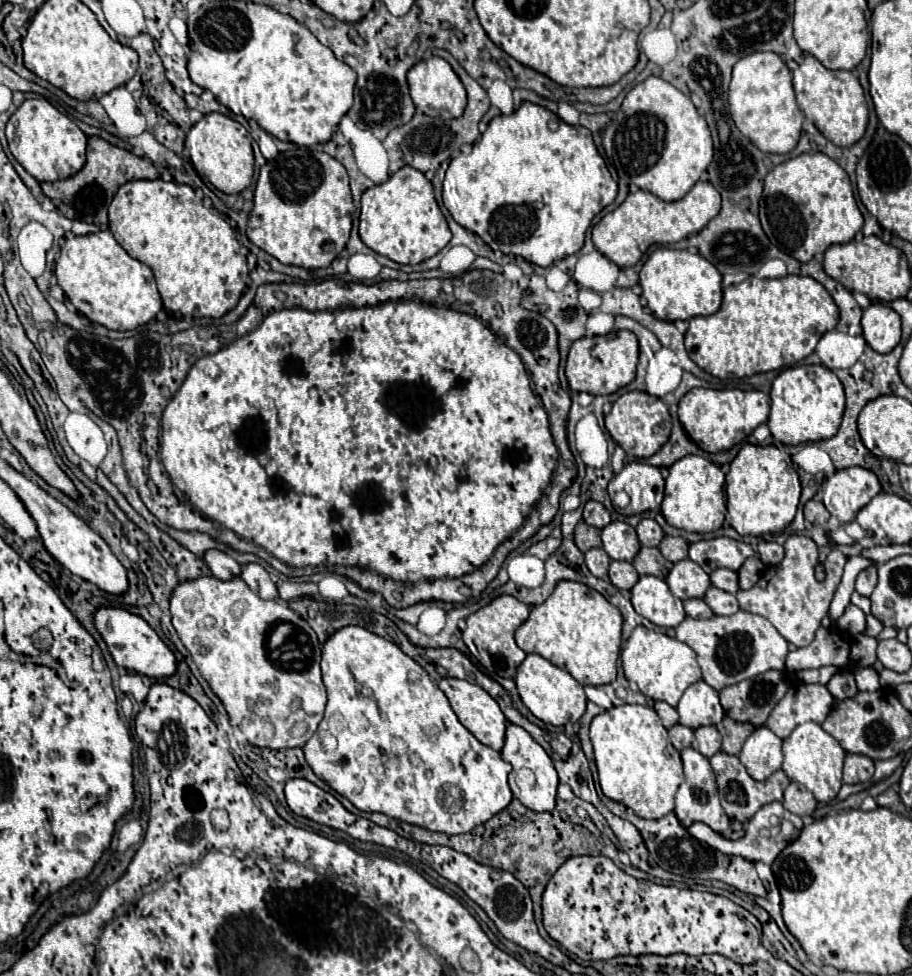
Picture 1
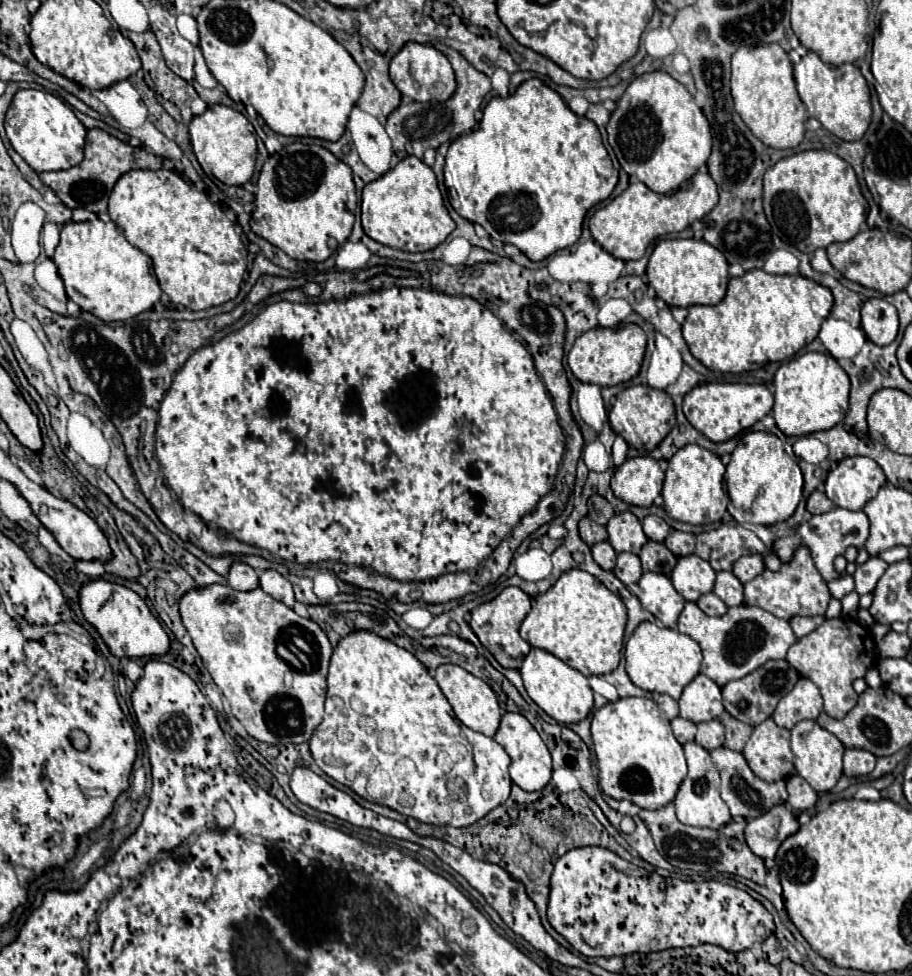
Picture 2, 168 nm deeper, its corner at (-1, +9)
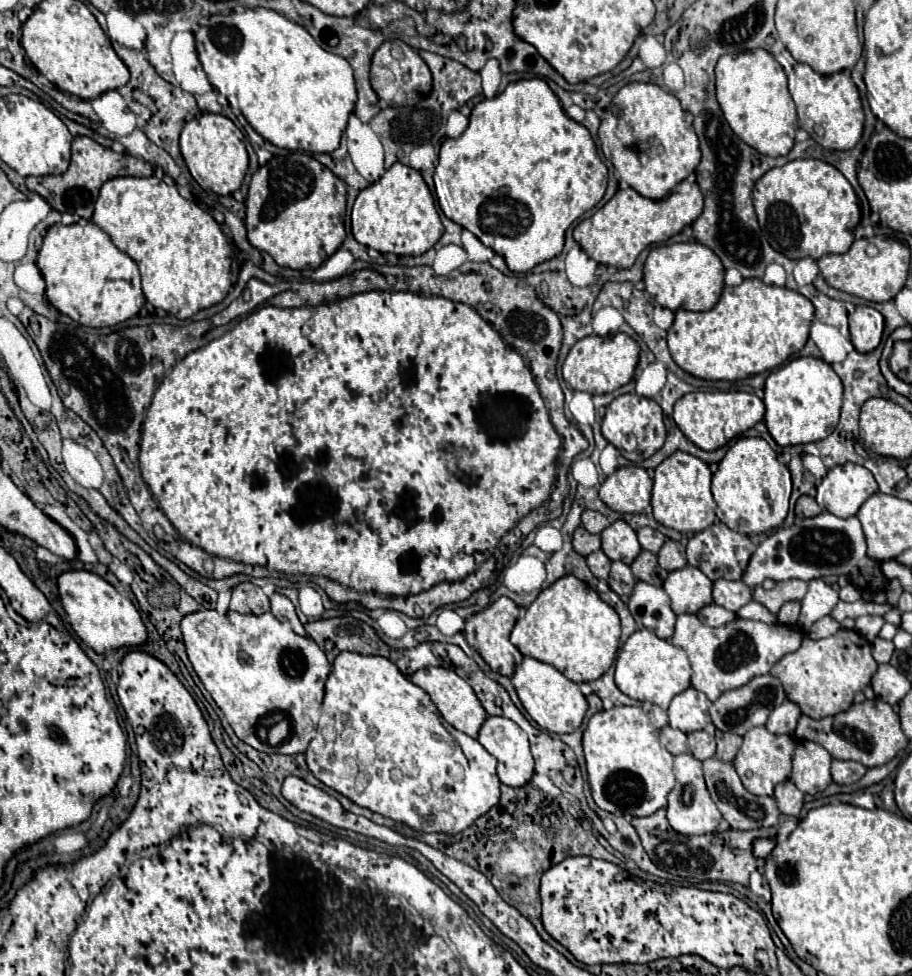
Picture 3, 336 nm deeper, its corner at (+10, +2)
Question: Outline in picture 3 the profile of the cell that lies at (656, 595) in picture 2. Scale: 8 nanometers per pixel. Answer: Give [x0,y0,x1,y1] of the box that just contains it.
[628,582,676,638]

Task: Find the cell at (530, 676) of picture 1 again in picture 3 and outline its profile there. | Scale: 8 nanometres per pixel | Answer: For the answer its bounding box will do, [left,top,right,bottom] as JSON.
[512,656,588,734]

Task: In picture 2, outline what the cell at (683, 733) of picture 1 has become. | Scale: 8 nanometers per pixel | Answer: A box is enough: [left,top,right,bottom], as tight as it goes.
[671,717,695,745]

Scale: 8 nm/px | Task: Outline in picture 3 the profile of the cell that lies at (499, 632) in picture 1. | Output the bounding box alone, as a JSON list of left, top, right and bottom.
[464,596,522,676]

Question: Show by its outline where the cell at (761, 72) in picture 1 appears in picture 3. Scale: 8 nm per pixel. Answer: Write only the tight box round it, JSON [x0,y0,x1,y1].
[716,48,798,156]

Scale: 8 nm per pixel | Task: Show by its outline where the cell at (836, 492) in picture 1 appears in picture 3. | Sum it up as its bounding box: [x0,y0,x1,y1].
[816,462,878,518]

